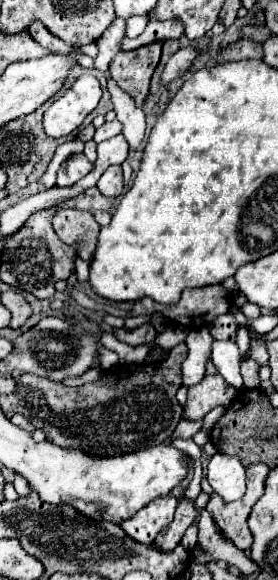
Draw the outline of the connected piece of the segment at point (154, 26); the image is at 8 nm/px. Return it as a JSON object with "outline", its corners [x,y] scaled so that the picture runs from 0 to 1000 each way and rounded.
{"outline":[[[536,34],[522,55],[500,66],[450,64],[435,83],[442,86],[478,86],[500,83],[514,76],[536,76],[550,69],[608,69],[608,66],[637,66],[658,59],[658,41],[651,34]]]}

